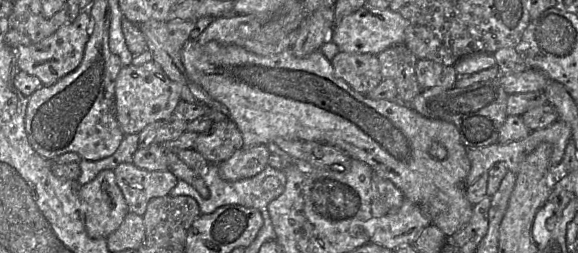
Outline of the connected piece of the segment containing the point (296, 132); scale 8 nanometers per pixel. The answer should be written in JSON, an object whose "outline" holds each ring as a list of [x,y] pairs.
{"outline":[[[189,39],[182,49],[182,62],[188,77],[202,87],[211,98],[217,100],[226,108],[228,117],[237,125],[242,133],[244,147],[267,145],[276,139],[299,139],[329,144],[342,149],[352,159],[357,159],[368,164],[375,175],[392,181],[401,190],[404,198],[418,204],[429,215],[431,224],[441,229],[446,237],[459,232],[471,219],[474,206],[466,196],[466,177],[469,174],[471,164],[467,156],[467,147],[461,142],[455,125],[443,120],[424,117],[413,110],[408,104],[400,101],[373,100],[366,95],[356,92],[344,80],[335,75],[331,61],[323,55],[320,49],[304,58],[296,57],[291,49],[286,49],[272,55],[258,55],[234,44],[220,44],[216,41],[210,41],[204,45],[200,45],[197,39]]]}

